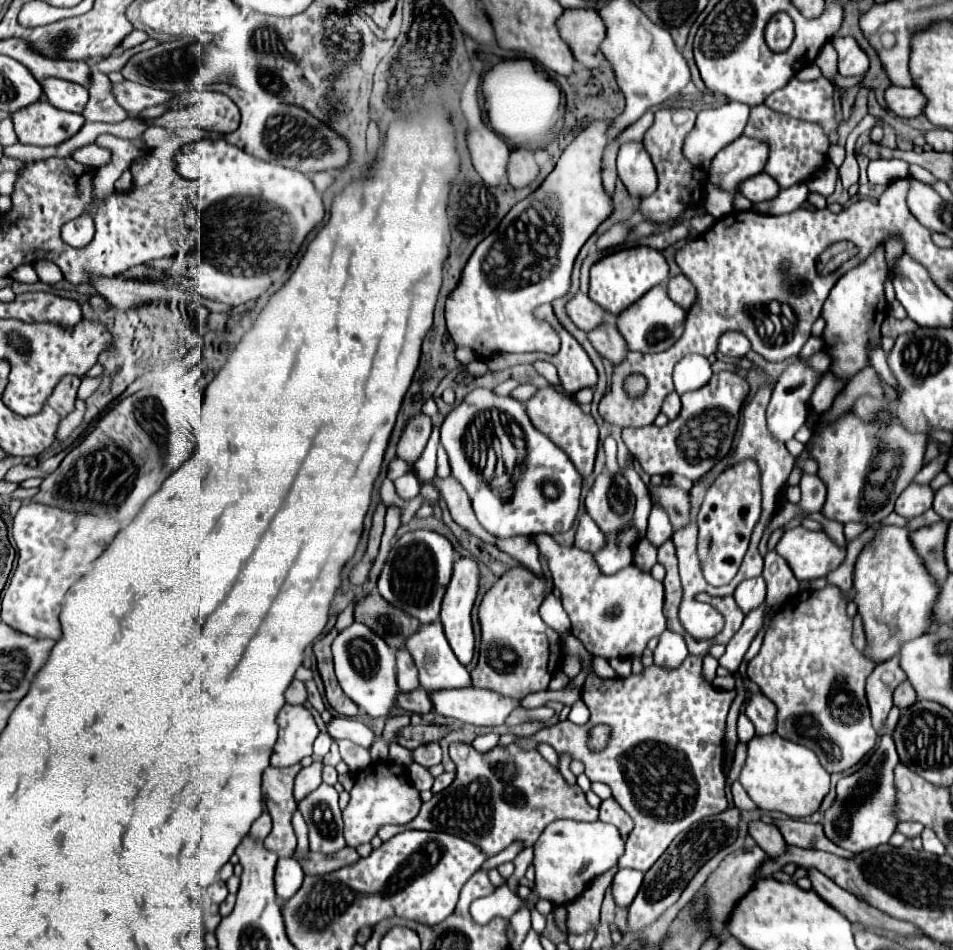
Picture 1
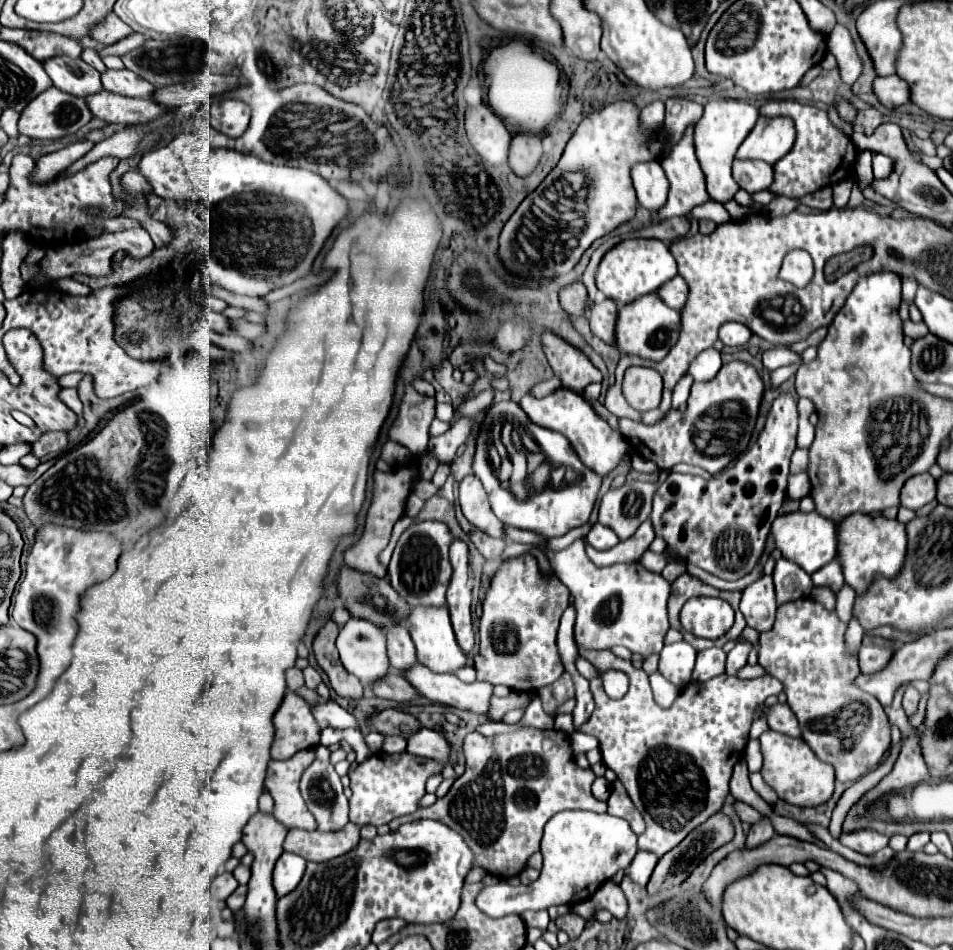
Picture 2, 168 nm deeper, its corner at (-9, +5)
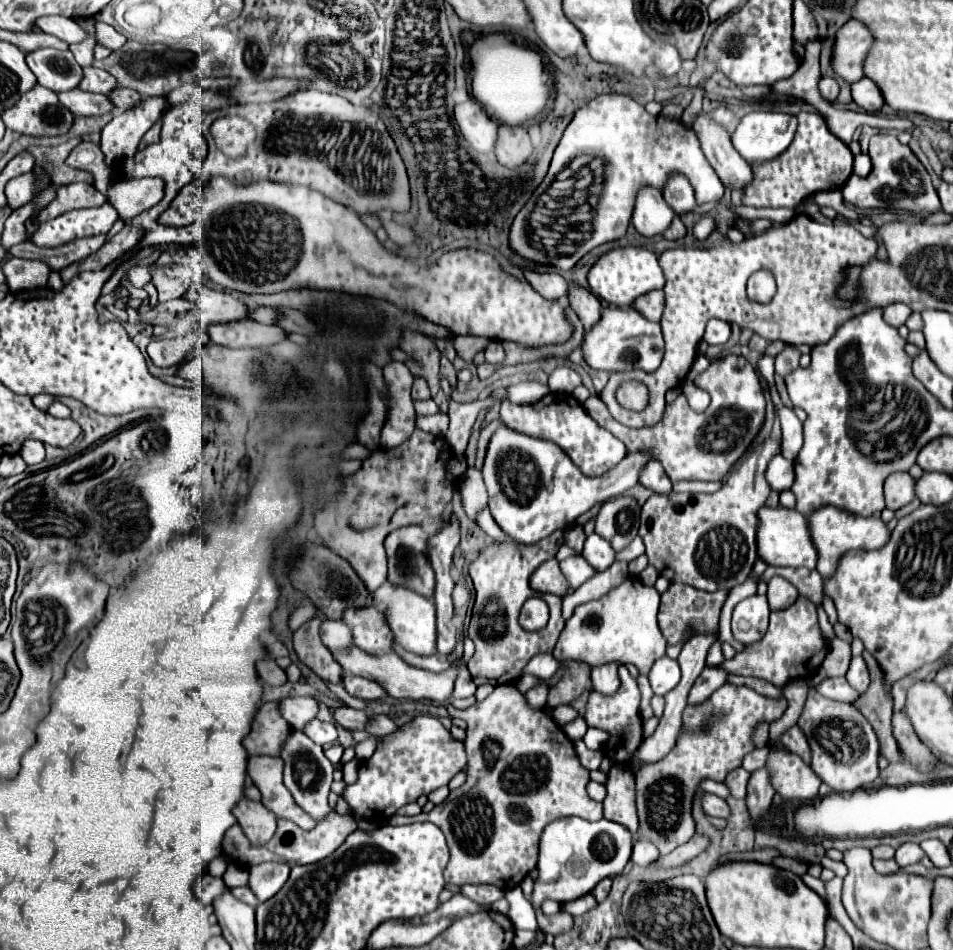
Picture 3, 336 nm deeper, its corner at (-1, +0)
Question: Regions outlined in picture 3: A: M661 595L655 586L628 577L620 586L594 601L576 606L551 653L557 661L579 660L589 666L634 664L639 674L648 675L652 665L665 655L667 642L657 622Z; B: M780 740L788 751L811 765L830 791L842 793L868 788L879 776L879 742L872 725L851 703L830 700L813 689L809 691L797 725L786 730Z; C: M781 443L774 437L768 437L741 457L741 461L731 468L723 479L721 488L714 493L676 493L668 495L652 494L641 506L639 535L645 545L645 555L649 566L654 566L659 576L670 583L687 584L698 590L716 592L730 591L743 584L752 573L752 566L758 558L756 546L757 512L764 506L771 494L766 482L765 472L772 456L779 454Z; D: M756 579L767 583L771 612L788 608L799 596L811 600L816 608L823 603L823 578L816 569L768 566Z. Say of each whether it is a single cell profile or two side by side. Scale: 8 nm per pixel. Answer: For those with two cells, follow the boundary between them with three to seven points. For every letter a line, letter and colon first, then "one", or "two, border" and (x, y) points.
A: one
B: two, border (797, 724), (803, 731), (807, 746), (810, 749), (811, 764)
C: one
D: two, border (767, 583), (776, 575), (784, 577), (795, 587), (799, 595)

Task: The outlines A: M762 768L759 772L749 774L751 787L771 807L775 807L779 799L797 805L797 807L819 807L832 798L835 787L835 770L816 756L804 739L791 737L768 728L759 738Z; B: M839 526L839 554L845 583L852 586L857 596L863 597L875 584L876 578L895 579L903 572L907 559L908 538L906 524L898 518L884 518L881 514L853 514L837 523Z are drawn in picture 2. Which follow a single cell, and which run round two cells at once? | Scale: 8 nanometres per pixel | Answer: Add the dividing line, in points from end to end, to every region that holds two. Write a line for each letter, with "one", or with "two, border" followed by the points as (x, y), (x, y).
A: two, border (759, 771), (764, 782), (779, 798)
B: one

